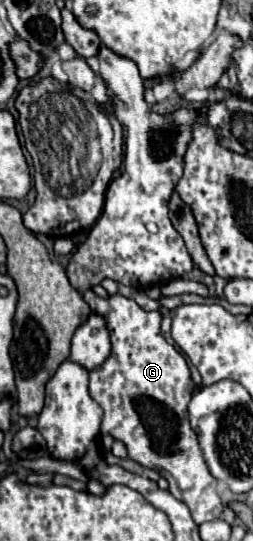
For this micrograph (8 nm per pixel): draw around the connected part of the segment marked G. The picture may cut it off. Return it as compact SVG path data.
M86 290L82 296L94 312L98 312L106 318L106 326L110 330L110 340L112 340L112 352L106 358L106 362L100 368L90 372L90 396L104 410L100 432L110 434L112 438L124 442L128 448L128 456L134 462L138 462L146 468L152 468L162 478L166 478L170 484L170 488L168 488L170 494L188 506L196 524L216 520L222 514L224 506L216 492L216 480L210 474L204 454L200 450L198 436L190 428L190 422L188 422L188 402L190 402L194 390L198 388L198 384L192 382L184 356L172 344L168 344L164 340L164 336L160 332L162 314L158 310L146 312L134 300L124 298L120 294L110 296L110 298L100 298L92 290Z

